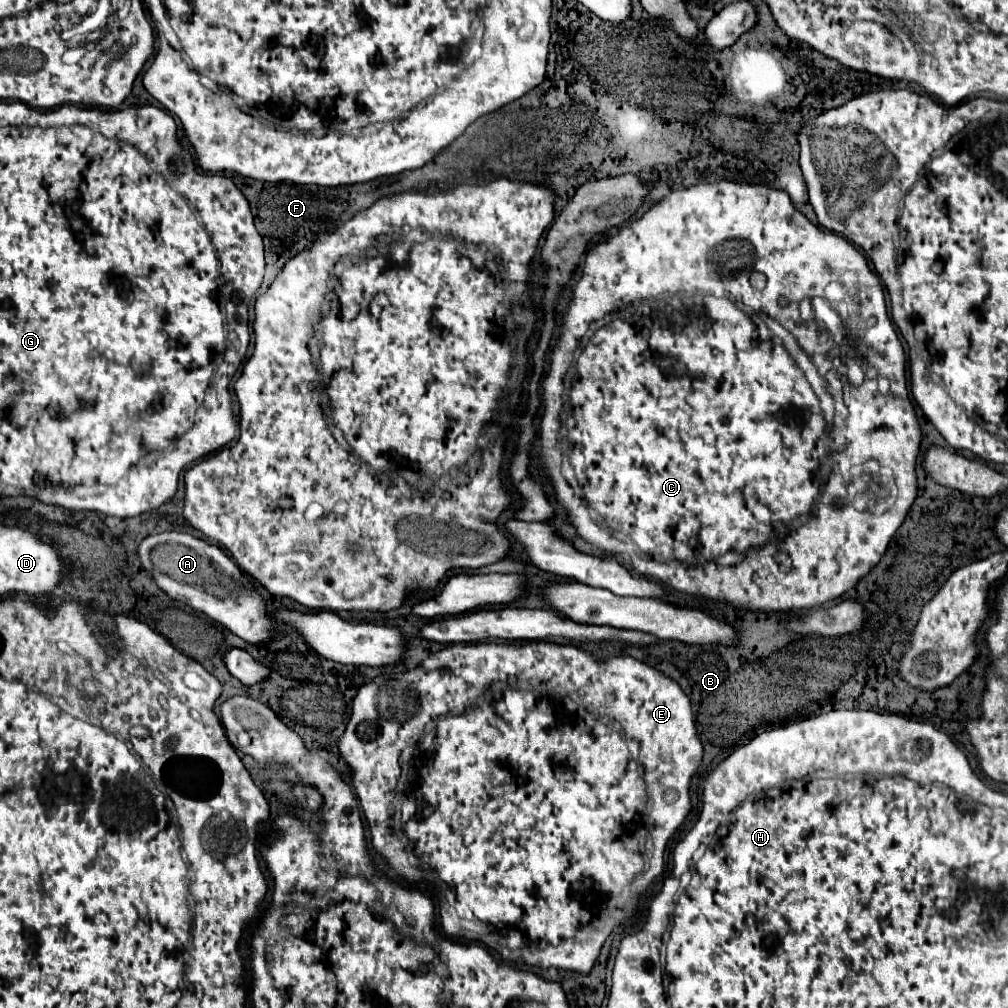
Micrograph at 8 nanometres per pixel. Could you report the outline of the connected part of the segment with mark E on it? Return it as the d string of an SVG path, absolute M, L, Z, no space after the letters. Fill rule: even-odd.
M555 642L453 644L417 664L417 672L415 668L411 668L401 674L379 674L371 682L363 684L353 698L353 712L337 746L341 758L351 768L351 782L361 802L367 824L373 832L373 844L379 844L381 838L401 840L403 834L407 834L403 842L407 848L413 848L413 854L419 862L427 862L425 874L435 872L447 902L457 910L463 920L471 920L483 928L485 934L481 934L481 940L487 940L487 946L497 950L503 960L509 960L513 964L531 964L543 970L557 968L579 974L591 972L607 936L617 926L621 926L624 920L636 915L636 910L631 908L638 904L635 899L639 899L644 894L641 891L646 891L655 878L663 873L667 843L691 812L691 778L695 776L703 760L703 744L697 734L691 700L675 680L627 654L599 660L591 652L581 650L573 644L563 646ZM559 686L567 690L577 690L581 698L589 702L593 712L611 718L617 726L621 726L627 738L613 726L605 724L599 716L591 714L585 706L571 700L571 696L559 696ZM431 720L435 722L435 726L425 728L425 724ZM413 744L419 746L419 750L415 750ZM415 834L423 838L423 842L415 842L415 846L411 846L411 836Z

